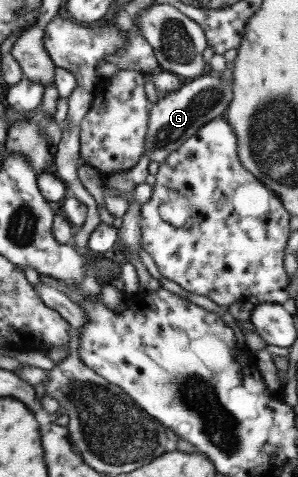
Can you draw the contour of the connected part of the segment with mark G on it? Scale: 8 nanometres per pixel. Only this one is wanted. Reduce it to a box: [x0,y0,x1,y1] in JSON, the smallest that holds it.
[145,72,234,162]

